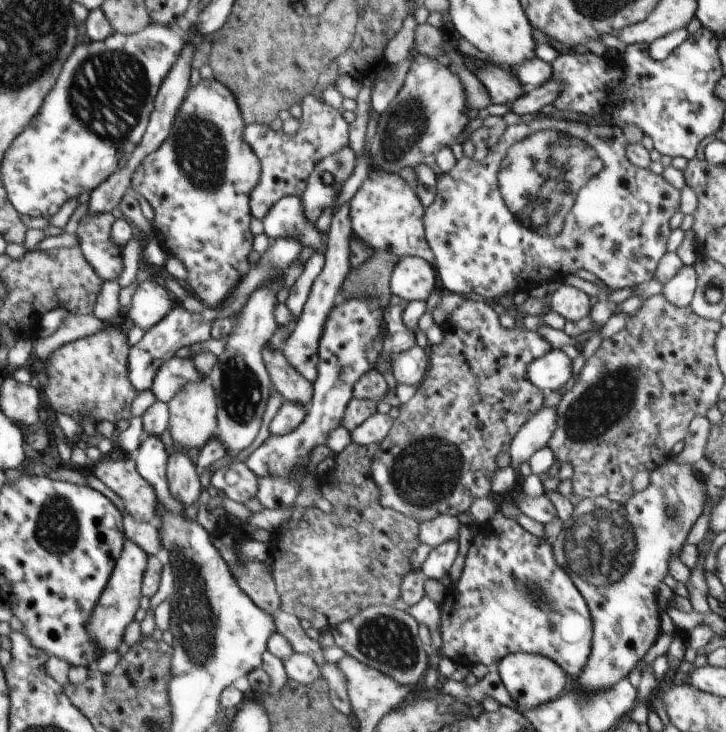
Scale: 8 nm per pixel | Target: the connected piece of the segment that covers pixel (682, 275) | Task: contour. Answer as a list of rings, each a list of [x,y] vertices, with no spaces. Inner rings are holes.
[[[683,265],[680,272],[670,279],[670,282],[663,284],[661,293],[674,304],[684,307],[691,304],[694,292],[697,287],[697,274],[693,265]]]

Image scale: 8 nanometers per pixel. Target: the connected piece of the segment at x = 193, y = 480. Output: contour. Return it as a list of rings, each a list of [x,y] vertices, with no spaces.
[[[175,446],[174,454],[167,458],[167,479],[171,493],[184,508],[196,505],[200,496],[200,482],[187,452]]]

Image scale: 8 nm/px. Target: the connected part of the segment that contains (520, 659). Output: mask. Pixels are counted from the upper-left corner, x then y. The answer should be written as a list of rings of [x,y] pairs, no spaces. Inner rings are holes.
[[[532,653],[507,654],[497,664],[497,669],[508,694],[516,702],[518,710],[526,712],[536,706],[556,700],[566,690],[566,673],[554,660]]]

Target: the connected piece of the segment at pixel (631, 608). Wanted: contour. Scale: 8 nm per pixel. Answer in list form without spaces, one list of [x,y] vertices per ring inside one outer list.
[[[672,460],[653,470],[649,476],[650,486],[646,490],[635,491],[626,504],[601,497],[582,500],[575,506],[575,522],[566,525],[557,539],[550,540],[554,541],[552,550],[556,552],[556,562],[564,566],[564,570],[568,570],[575,580],[576,588],[588,602],[588,610],[592,614],[591,652],[580,674],[580,690],[588,694],[608,690],[628,677],[656,642],[662,632],[658,584],[669,573],[670,558],[679,556],[693,524],[704,514],[705,498],[710,493],[708,482],[703,481],[693,464],[678,464]]]

